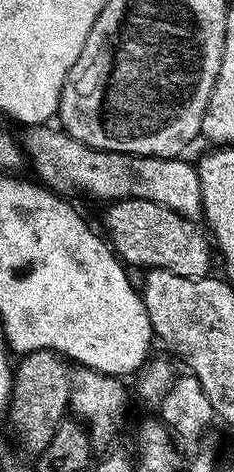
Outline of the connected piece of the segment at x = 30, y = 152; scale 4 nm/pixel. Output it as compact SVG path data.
M52 125L31 126L24 131L23 149L28 161L37 169L36 177L57 192L82 190L93 198L120 200L146 198L194 220L202 217L201 189L197 167L184 157L142 158L135 154L116 154L110 150L93 150Z

